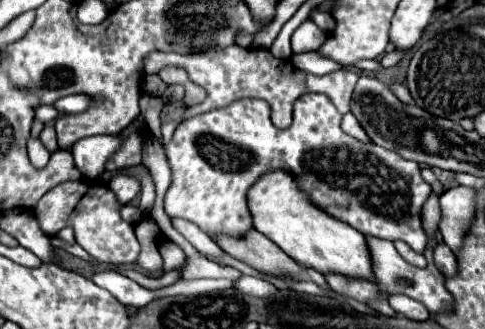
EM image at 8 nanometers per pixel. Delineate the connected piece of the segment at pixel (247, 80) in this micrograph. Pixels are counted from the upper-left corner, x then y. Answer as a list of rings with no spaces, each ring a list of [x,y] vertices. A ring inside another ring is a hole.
[[[229,45],[225,49],[209,49],[209,51],[201,51],[201,53],[161,53],[161,51],[153,51],[147,55],[145,63],[143,63],[143,71],[147,75],[155,75],[159,73],[163,67],[167,65],[175,65],[187,71],[189,79],[197,85],[201,85],[207,91],[207,97],[203,103],[187,107],[183,119],[191,119],[195,115],[231,105],[233,101],[239,99],[251,98],[261,99],[269,103],[271,107],[271,121],[275,127],[279,129],[287,129],[291,125],[291,117],[293,117],[293,103],[297,101],[305,93],[323,93],[333,101],[334,106],[343,115],[349,111],[349,101],[355,89],[355,83],[359,79],[357,73],[341,69],[335,71],[331,75],[311,75],[305,71],[299,71],[289,59],[277,59],[271,55],[269,49],[263,47],[251,47],[251,49],[243,49],[239,45]]]

